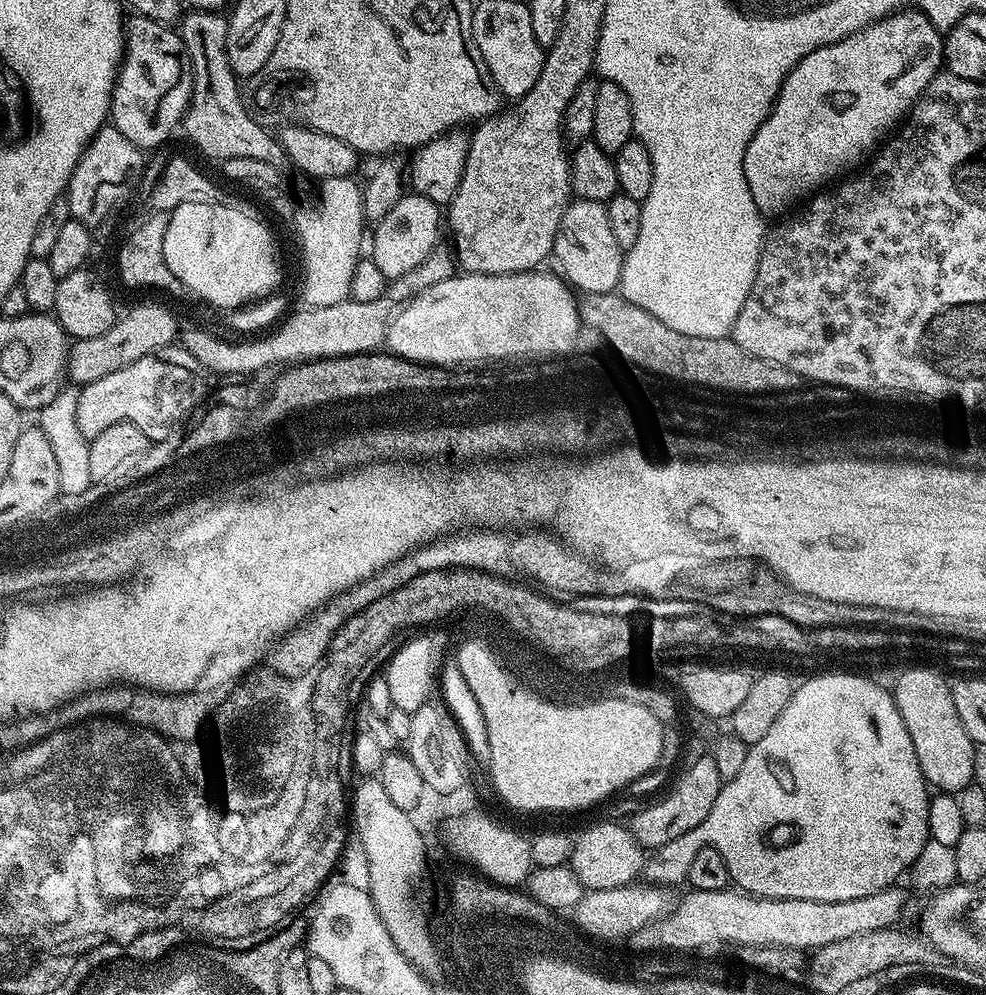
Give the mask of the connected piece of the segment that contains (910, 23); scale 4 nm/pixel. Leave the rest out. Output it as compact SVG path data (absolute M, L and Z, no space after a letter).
M897 10L838 42L806 54L806 58L788 71L772 111L746 146L746 186L750 186L754 206L758 206L760 215L765 218L779 217L789 211L787 208L791 204L799 205L805 198L843 177L847 168L855 169L855 164L864 155L867 157L907 117L926 86L941 71L943 62L941 29L934 27L928 17L915 10Z

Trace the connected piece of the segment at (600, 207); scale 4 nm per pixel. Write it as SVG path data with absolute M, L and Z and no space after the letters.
M573 199L562 214L552 251L554 260L560 263L559 271L563 279L577 293L606 294L619 289L624 252L614 239L614 233L610 231L610 218L604 204Z

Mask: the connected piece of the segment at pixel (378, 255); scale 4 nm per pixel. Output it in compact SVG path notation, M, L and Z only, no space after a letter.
M401 196L394 210L390 210L390 214L386 214L386 218L382 218L374 226L373 232L376 233L373 236L371 233L370 236L371 263L376 264L378 270L382 270L382 274L389 281L397 280L399 276L406 274L406 270L414 270L414 266L418 266L422 258L426 258L435 250L438 246L439 240L436 239L440 236L440 228L442 232L441 205L425 196Z

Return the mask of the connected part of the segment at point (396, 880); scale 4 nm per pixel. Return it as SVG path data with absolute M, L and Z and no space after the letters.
M379 778L359 782L356 793L350 796L350 812L354 820L356 816L354 832L360 835L368 863L368 893L394 946L419 972L431 974L439 966L440 956L428 925L428 848L424 836L413 817L390 802L390 794L386 794Z

